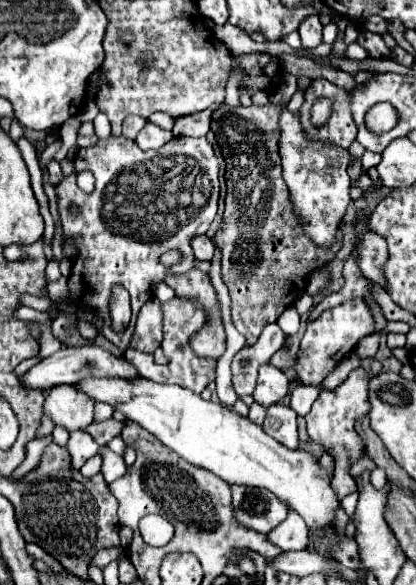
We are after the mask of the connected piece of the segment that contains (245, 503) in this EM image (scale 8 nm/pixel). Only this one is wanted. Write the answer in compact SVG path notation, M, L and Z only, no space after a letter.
M231 486L233 490L233 506L235 506L235 518L255 530L255 532L271 532L287 518L287 506L275 498L269 490L263 488L243 488L243 486Z

